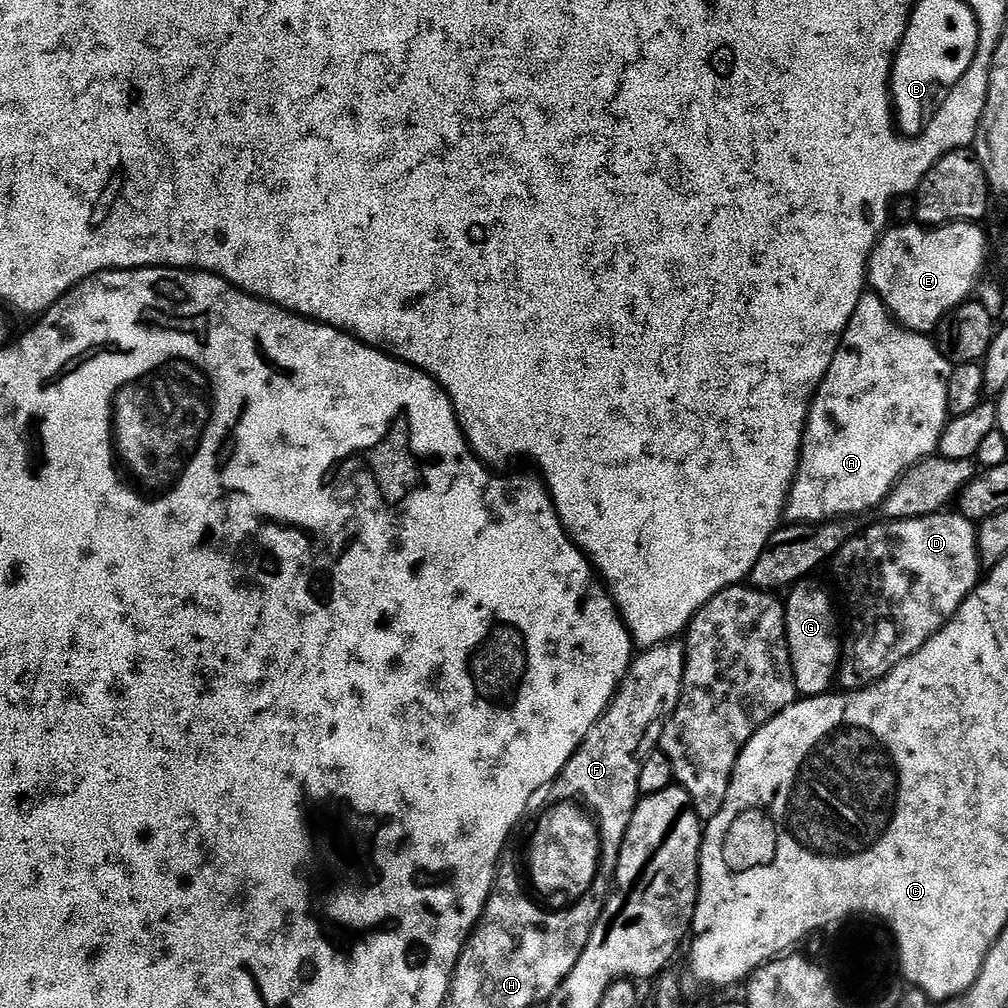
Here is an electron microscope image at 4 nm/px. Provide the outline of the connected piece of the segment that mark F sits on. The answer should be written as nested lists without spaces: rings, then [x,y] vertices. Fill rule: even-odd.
[[[669,642],[659,644],[657,648],[641,651],[633,659],[628,672],[624,675],[623,682],[612,699],[608,709],[604,711],[600,720],[584,736],[580,748],[570,758],[568,765],[557,774],[555,780],[542,790],[534,790],[531,802],[533,809],[543,809],[545,806],[555,805],[557,802],[576,802],[580,799],[581,805],[589,804],[596,811],[595,819],[598,827],[605,837],[612,838],[622,834],[631,824],[631,818],[636,810],[636,805],[642,799],[640,791],[640,775],[644,765],[644,757],[649,751],[648,743],[659,737],[663,727],[672,718],[676,711],[680,695],[684,692],[684,644]]]

